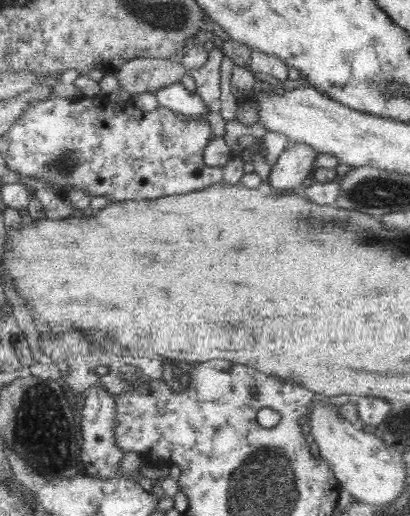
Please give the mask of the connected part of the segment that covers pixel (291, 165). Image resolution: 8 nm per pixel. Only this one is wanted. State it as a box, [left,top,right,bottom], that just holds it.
[262,142,316,193]

